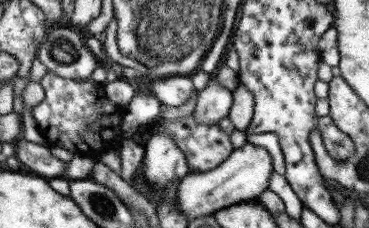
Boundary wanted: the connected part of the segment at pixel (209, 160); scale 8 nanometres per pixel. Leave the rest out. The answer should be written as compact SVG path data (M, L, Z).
M189 113L189 115L181 117L181 119L157 125L155 131L153 131L153 133L157 134L161 134L161 132L165 132L169 138L173 139L173 144L183 152L190 171L206 172L213 169L221 164L234 150L230 143L230 137L221 130L219 123L197 123L193 113Z

